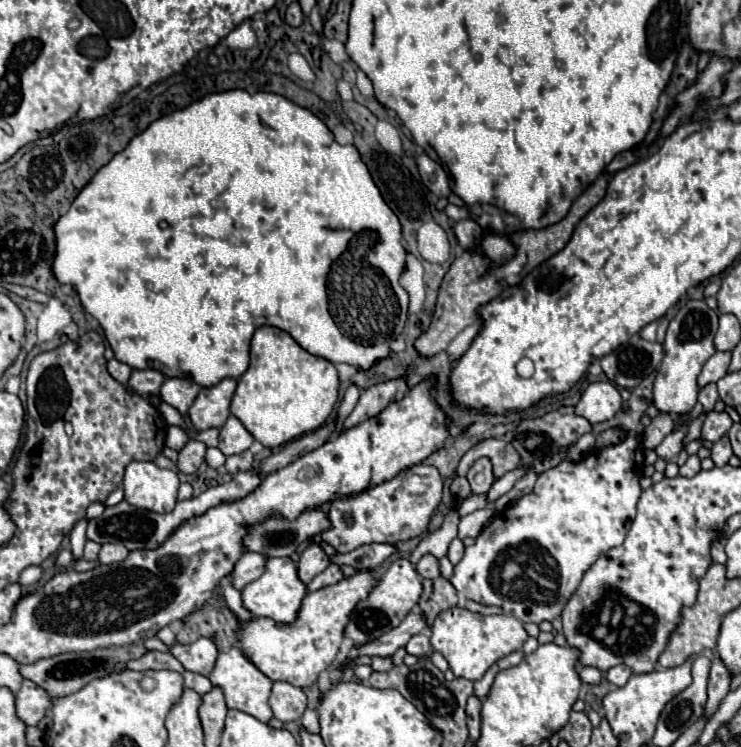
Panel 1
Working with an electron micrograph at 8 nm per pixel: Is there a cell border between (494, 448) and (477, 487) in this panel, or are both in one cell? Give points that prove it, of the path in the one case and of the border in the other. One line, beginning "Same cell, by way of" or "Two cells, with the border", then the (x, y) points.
Two cells, with the border (466, 476), (478, 459), (489, 457), (492, 462), (495, 481)

